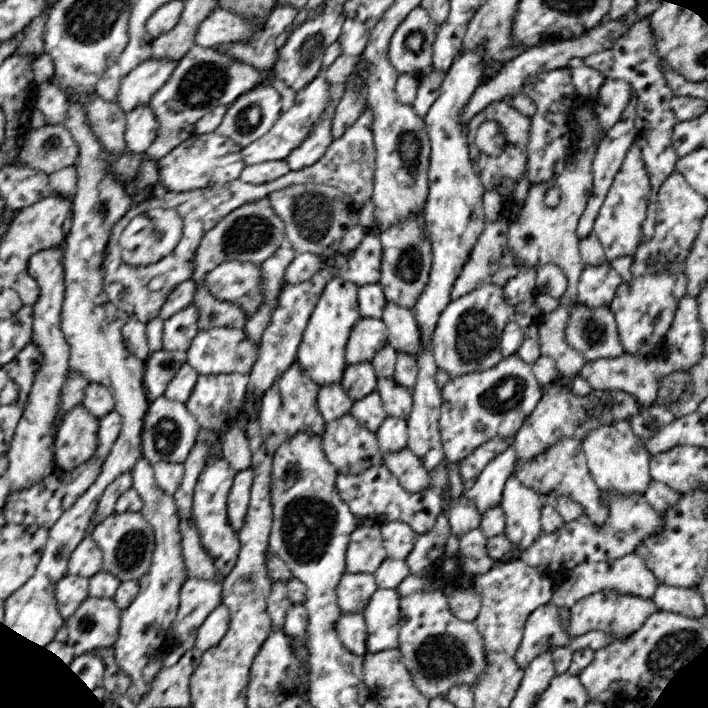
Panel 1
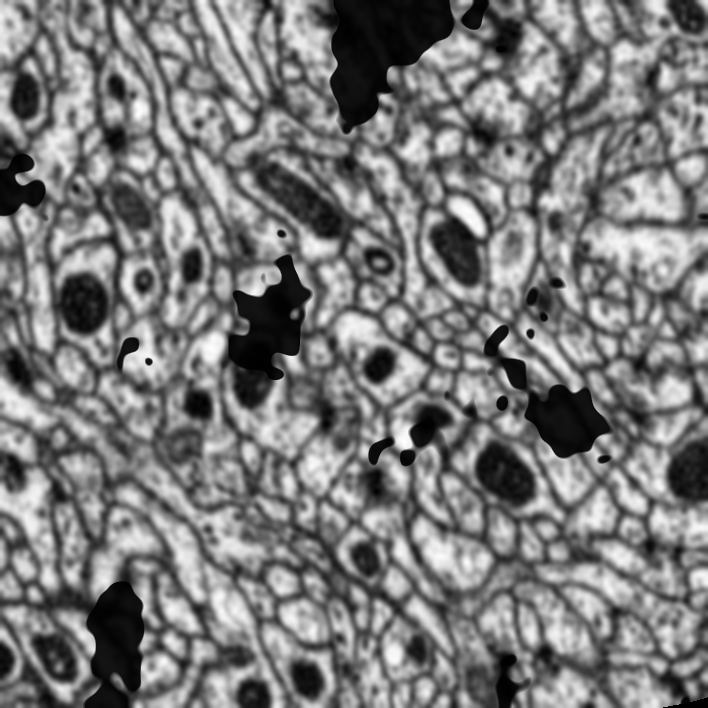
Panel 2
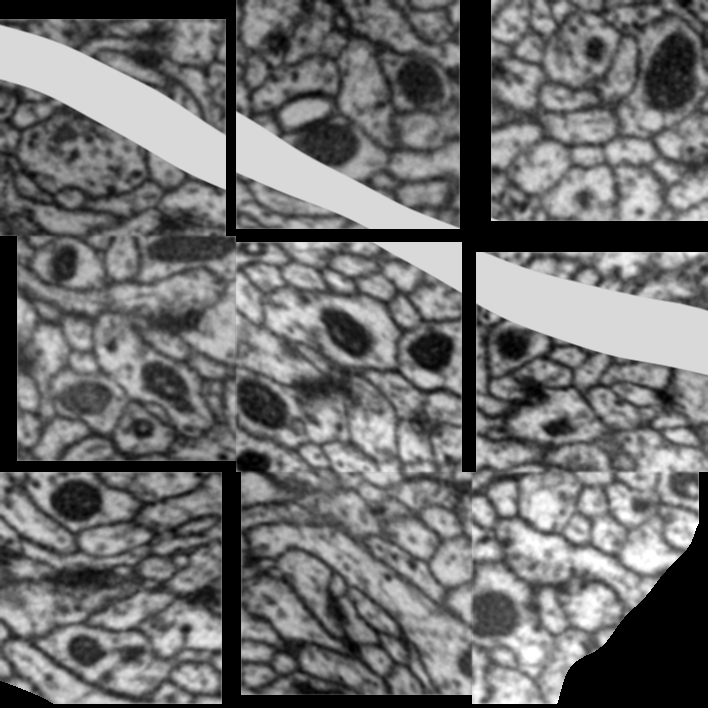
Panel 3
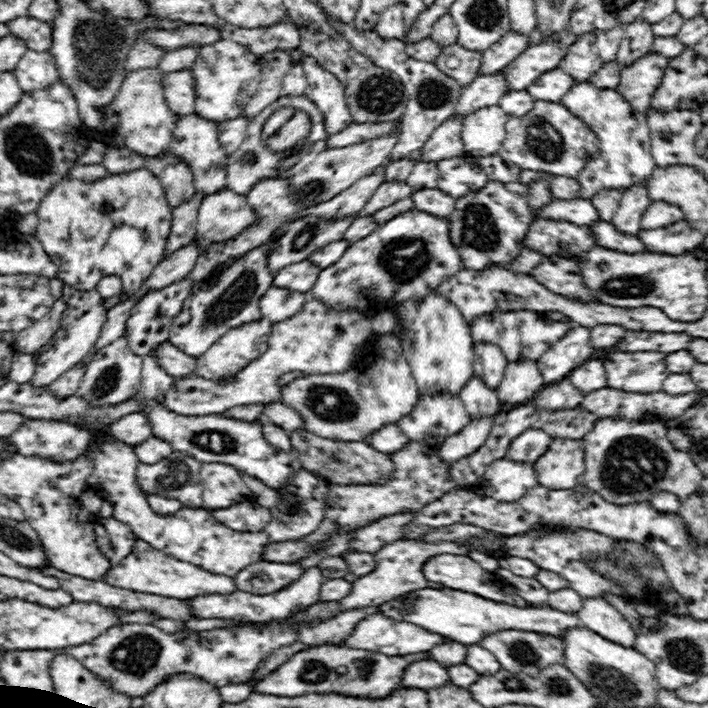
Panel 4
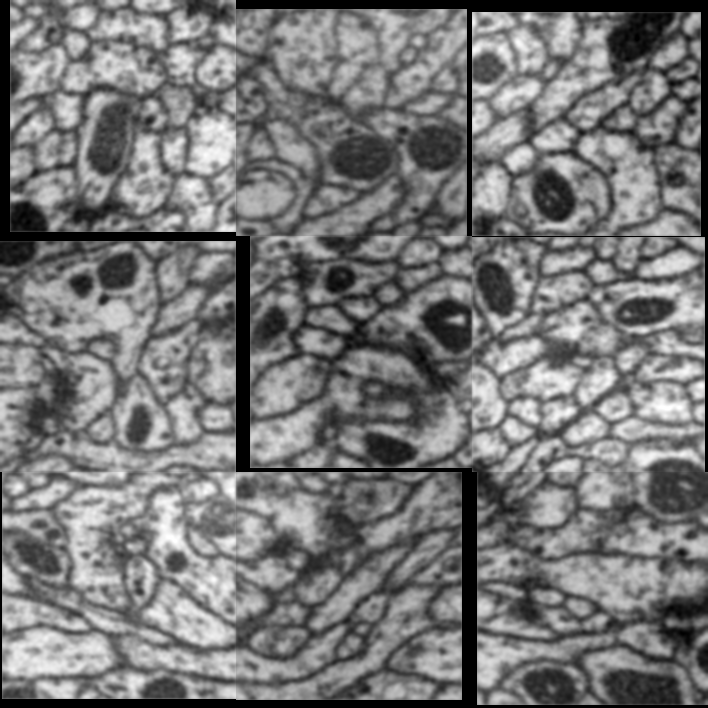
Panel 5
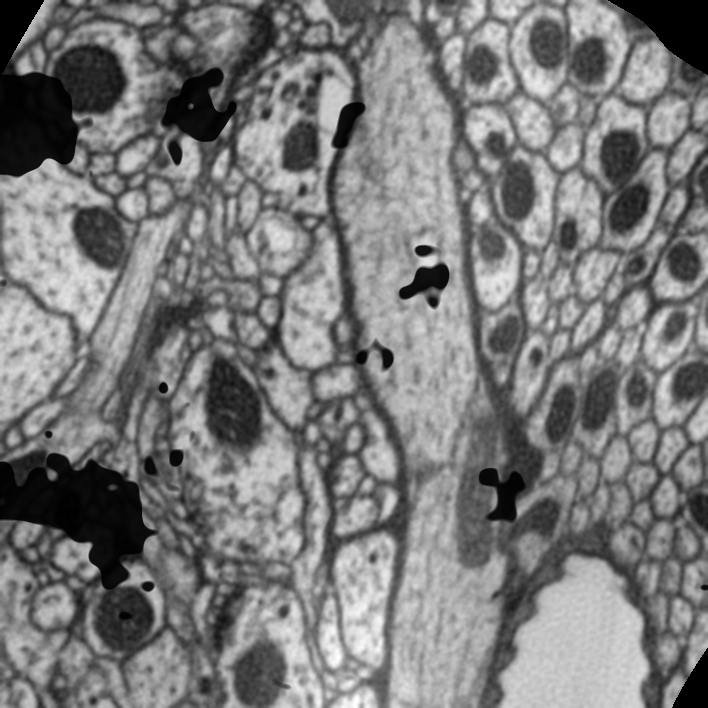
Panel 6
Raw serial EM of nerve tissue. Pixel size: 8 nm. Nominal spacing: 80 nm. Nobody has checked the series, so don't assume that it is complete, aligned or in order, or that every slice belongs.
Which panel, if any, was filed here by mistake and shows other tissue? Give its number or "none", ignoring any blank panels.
6

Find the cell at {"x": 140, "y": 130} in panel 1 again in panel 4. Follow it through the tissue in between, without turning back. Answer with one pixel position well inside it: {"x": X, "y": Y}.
{"x": 265, "y": 578}

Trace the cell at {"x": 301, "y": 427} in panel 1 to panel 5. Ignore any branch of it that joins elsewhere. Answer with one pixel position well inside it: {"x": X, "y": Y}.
{"x": 503, "y": 285}

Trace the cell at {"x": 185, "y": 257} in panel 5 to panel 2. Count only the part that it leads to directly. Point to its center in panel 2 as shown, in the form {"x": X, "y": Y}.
{"x": 307, "y": 107}

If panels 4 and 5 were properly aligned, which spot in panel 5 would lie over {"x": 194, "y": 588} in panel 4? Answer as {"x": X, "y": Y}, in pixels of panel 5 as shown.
{"x": 225, "y": 644}

